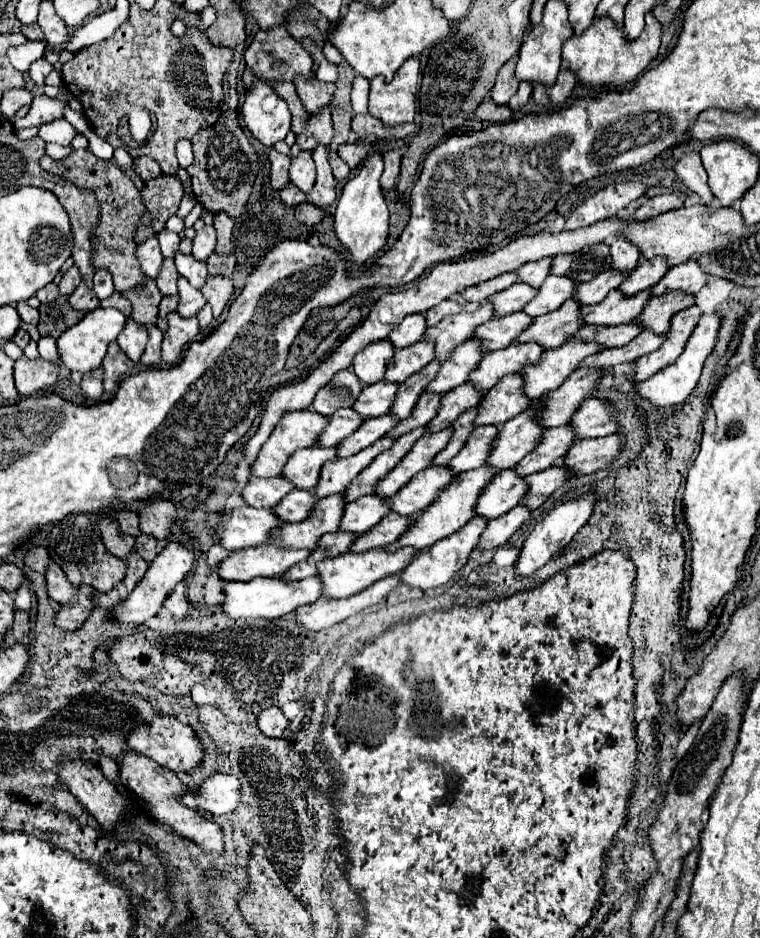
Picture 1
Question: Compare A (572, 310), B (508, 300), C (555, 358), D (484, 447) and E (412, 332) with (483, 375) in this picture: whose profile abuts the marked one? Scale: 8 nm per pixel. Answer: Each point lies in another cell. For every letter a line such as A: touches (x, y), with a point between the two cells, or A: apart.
A: touches (535, 341)
B: apart
C: touches (534, 363)
D: apart
E: apart

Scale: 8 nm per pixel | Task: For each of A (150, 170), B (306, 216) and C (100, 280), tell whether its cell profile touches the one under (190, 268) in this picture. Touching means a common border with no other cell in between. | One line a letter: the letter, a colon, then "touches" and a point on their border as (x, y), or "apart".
A: apart
B: apart
C: apart

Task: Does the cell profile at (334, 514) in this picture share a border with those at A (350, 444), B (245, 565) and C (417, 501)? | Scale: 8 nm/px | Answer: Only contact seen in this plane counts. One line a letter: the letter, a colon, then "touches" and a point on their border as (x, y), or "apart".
A: apart
B: touches (292, 548)
C: apart

